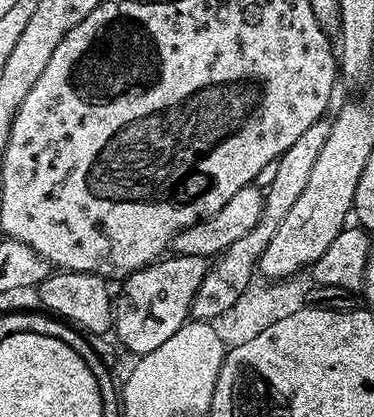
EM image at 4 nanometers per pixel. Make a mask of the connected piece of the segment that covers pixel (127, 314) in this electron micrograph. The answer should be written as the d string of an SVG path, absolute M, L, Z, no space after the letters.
M168 255L159 261L152 262L145 269L139 269L123 278L124 285L114 297L114 334L135 355L143 355L156 348L162 347L174 331L178 331L189 320L191 314L191 304L194 303L195 293L202 284L202 279L206 275L210 266L209 258L198 255Z

